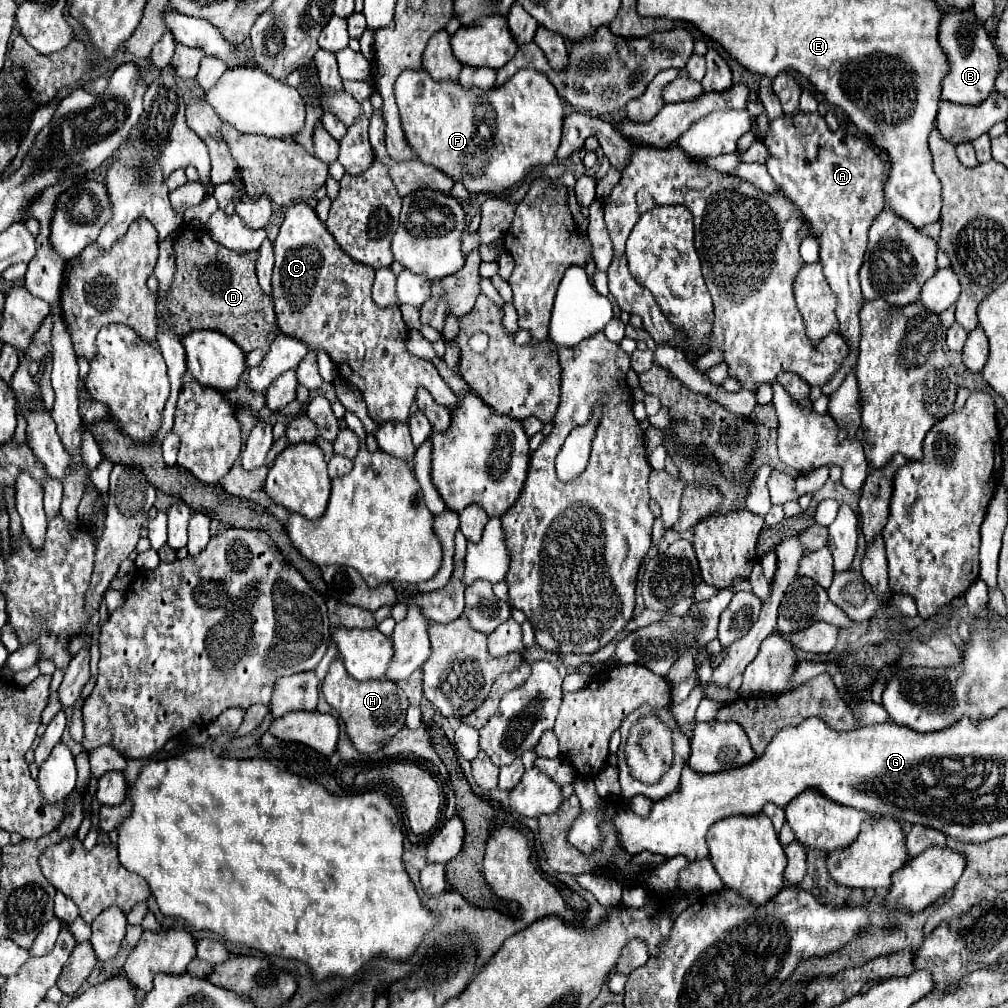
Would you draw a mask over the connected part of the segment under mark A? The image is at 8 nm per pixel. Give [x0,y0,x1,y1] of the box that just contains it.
[759,113,887,351]

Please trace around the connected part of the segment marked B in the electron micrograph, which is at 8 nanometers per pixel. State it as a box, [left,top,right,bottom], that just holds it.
[941,11,1003,105]

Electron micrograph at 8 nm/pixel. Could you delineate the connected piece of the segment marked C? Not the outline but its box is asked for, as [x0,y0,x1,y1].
[273,203,459,423]

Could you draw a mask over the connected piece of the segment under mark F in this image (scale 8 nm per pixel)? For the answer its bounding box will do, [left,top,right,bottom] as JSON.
[395,69,565,195]

